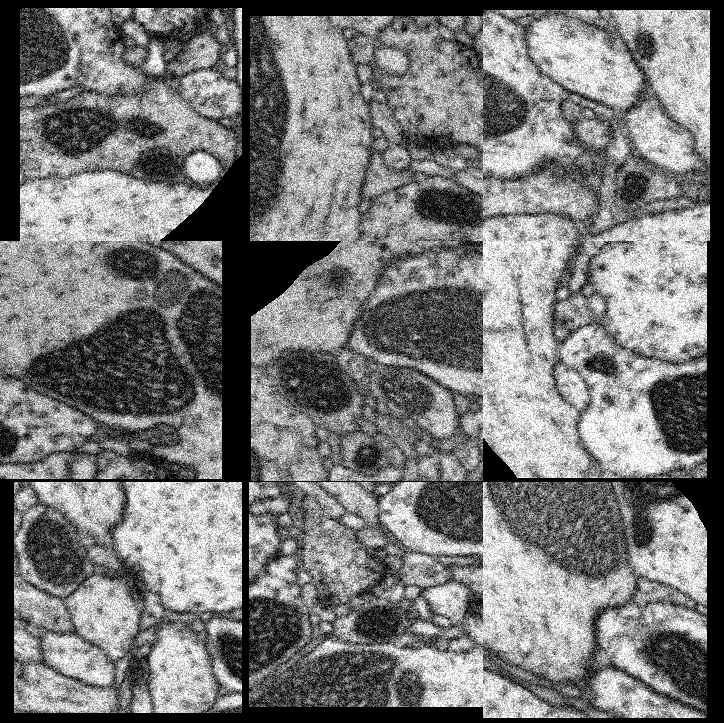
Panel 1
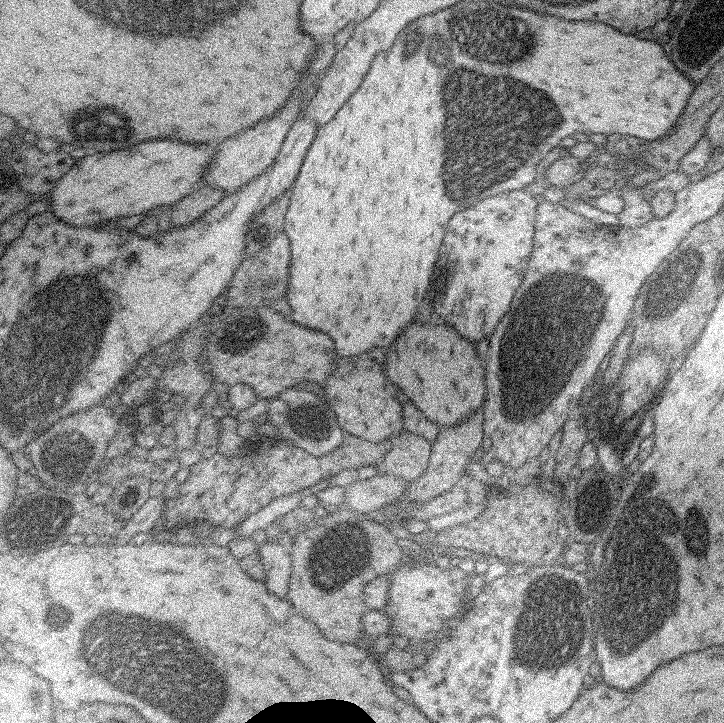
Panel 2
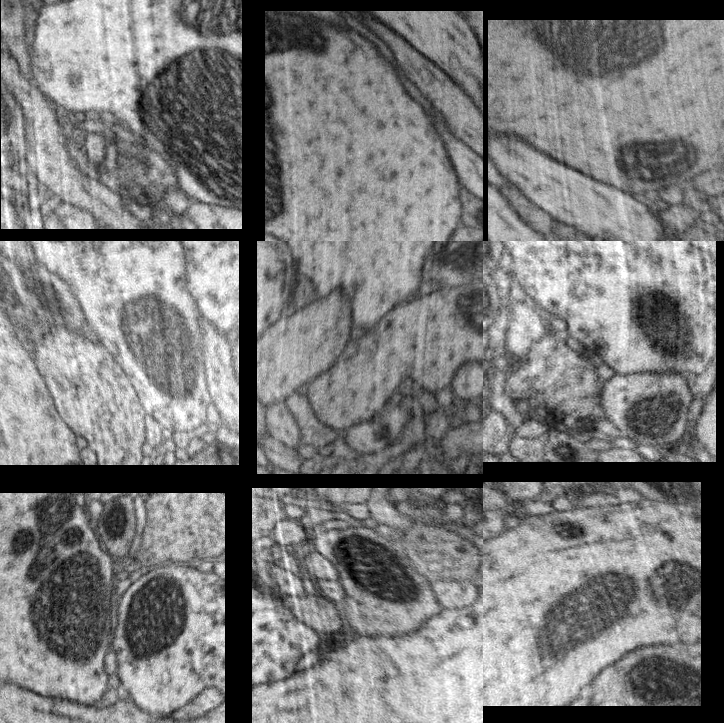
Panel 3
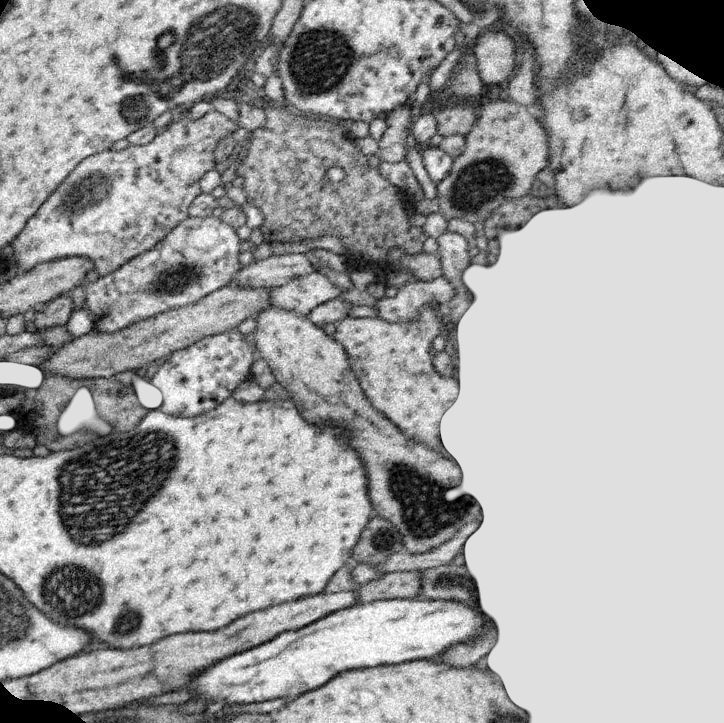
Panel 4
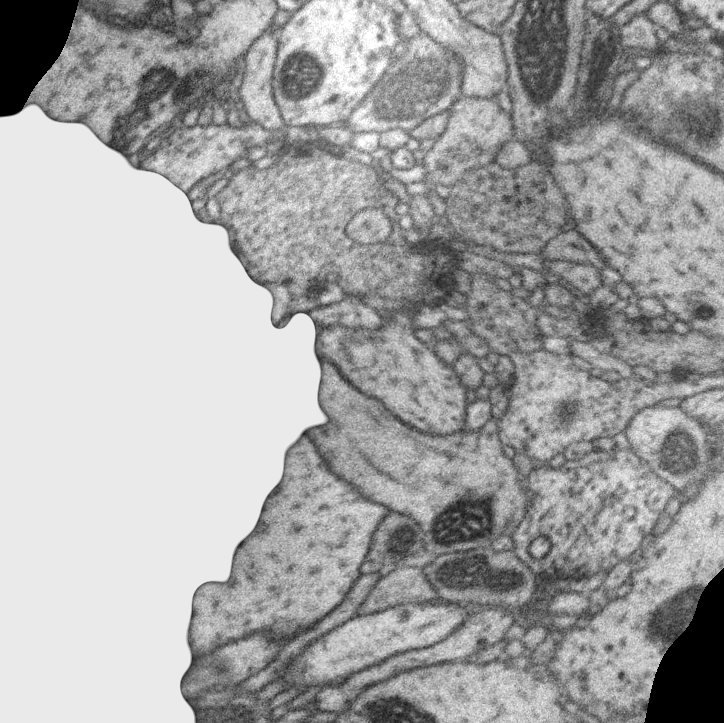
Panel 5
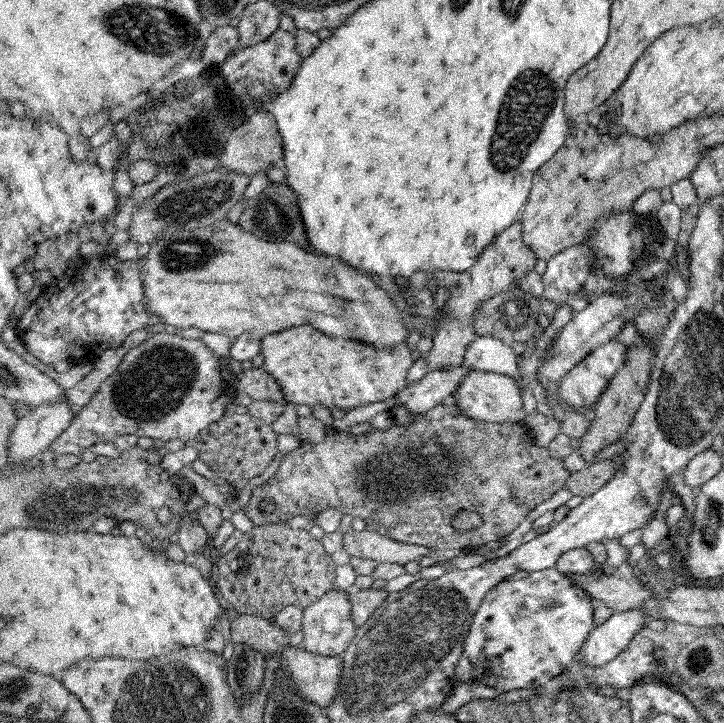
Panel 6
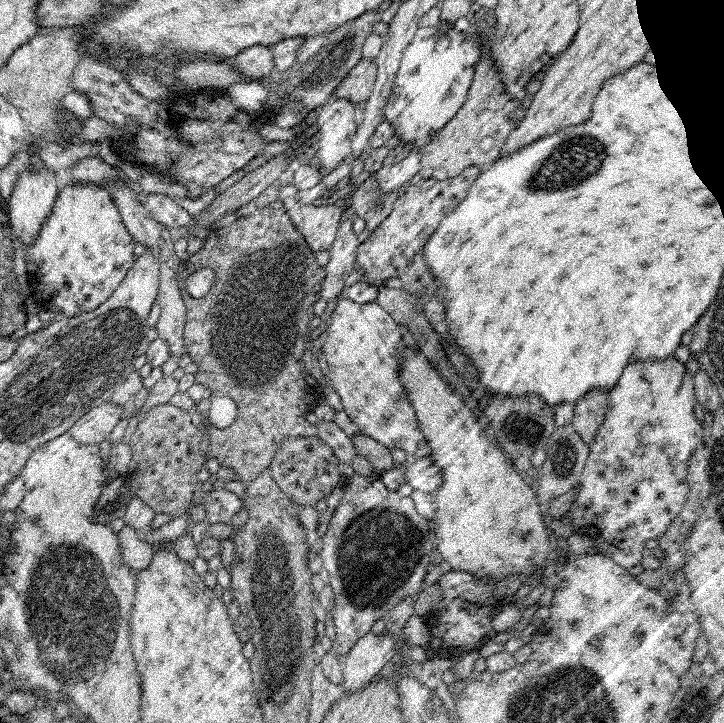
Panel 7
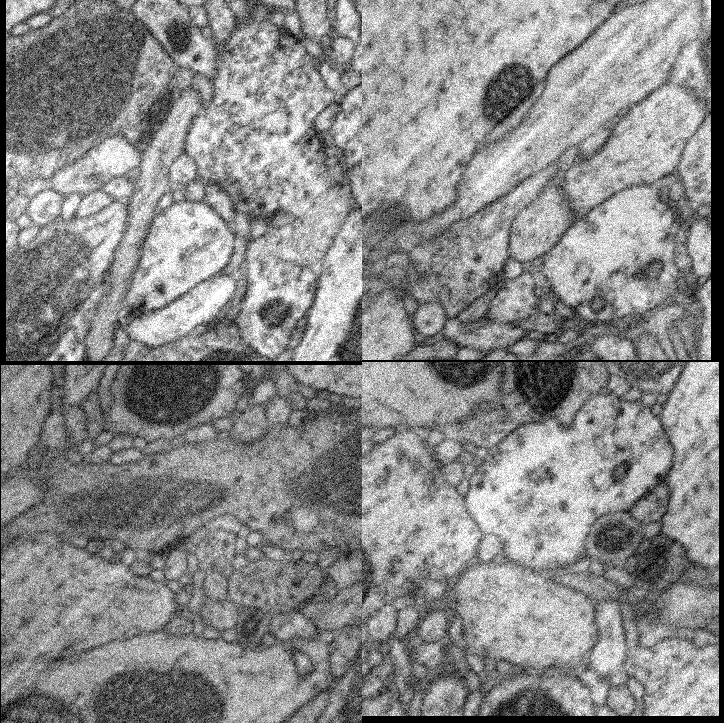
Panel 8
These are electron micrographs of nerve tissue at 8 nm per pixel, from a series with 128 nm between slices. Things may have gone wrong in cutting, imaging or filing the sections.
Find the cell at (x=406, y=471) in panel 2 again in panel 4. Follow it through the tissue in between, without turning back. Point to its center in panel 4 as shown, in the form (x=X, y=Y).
(x=300, y=295)

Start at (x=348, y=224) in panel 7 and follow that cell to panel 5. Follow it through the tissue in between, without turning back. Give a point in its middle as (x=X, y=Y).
(x=347, y=312)

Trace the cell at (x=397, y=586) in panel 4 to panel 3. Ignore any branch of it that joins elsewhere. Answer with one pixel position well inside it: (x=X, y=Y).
(x=537, y=221)

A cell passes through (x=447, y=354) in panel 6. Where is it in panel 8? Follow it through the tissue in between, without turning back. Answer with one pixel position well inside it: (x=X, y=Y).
(x=467, y=261)

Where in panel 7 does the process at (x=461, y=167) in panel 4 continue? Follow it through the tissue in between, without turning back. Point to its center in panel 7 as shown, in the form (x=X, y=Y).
(x=94, y=425)

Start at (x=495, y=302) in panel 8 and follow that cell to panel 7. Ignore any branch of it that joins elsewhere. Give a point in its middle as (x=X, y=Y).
(x=392, y=175)

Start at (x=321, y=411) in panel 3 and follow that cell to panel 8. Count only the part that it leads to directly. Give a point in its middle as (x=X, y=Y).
(x=708, y=696)

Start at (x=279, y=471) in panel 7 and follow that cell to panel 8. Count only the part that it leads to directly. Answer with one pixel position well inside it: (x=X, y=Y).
(x=253, y=423)

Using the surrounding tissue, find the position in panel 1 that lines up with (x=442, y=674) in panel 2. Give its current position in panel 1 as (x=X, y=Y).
(x=608, y=333)

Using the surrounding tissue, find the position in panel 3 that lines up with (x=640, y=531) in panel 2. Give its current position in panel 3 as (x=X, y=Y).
(x=71, y=560)

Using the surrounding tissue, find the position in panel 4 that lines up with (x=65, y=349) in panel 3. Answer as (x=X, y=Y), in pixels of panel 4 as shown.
(x=88, y=224)

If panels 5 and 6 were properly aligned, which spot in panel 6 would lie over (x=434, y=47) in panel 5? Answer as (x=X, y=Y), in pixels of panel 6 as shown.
(x=409, y=682)

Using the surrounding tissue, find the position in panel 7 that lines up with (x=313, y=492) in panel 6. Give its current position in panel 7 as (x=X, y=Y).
(x=244, y=398)

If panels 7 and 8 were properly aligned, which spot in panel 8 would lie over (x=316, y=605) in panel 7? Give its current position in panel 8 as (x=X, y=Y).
(x=117, y=456)

